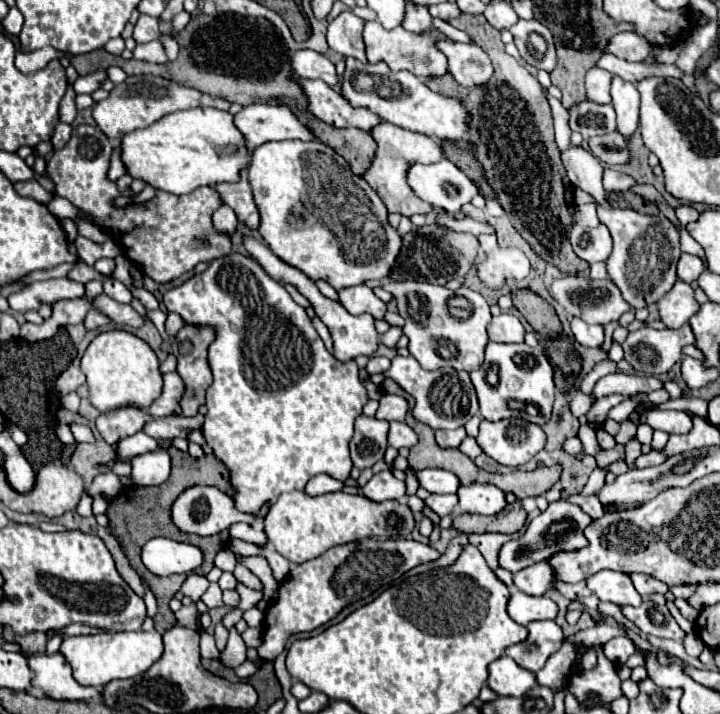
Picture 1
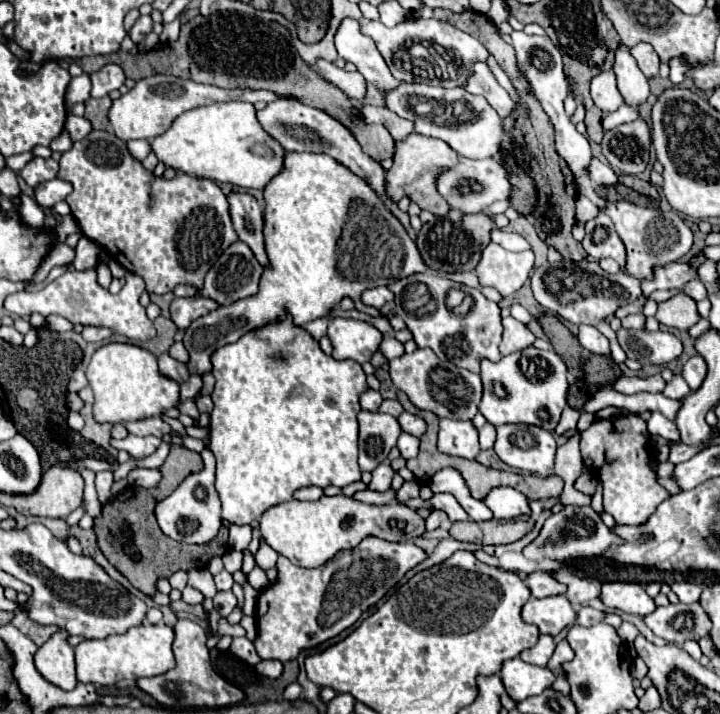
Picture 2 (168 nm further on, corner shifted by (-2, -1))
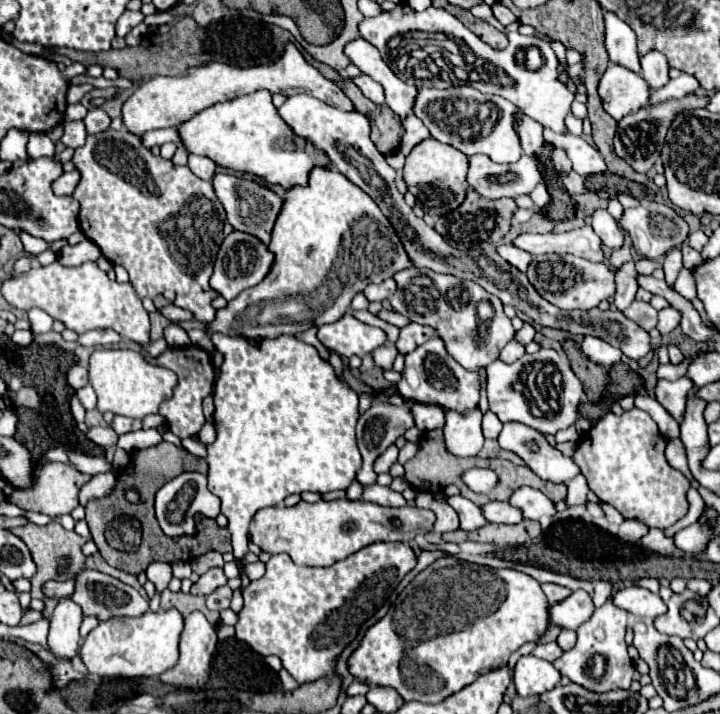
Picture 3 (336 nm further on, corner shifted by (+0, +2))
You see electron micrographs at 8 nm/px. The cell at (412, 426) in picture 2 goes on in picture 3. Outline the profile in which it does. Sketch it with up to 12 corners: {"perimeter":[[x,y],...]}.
{"perimeter":[[413,402],[415,426],[421,432],[445,426],[445,408]]}

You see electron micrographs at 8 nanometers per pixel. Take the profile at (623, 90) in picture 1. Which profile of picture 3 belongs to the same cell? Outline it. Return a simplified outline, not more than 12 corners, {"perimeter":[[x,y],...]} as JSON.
{"perimeter":[[605,12],[609,58],[641,70],[637,36],[615,12]]}

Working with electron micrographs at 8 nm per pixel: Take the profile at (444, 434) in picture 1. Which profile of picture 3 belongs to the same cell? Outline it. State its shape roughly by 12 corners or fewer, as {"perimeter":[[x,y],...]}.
{"perimeter":[[481,410],[447,412],[447,450],[477,456],[483,446]]}

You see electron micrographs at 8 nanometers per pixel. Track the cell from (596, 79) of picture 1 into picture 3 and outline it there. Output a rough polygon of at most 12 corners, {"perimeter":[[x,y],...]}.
{"perimeter":[[610,63],[599,96],[619,122],[647,106],[651,90],[641,74]]}

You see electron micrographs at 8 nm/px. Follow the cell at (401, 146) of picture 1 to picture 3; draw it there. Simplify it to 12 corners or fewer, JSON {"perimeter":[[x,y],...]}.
{"perimeter":[[435,138],[407,156],[403,176],[433,216],[459,208],[469,160]]}

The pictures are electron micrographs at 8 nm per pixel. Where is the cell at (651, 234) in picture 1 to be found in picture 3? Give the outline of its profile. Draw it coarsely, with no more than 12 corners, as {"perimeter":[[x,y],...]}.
{"perimeter":[[643,200],[619,224],[637,254],[659,260],[681,246],[687,222],[667,204]]}

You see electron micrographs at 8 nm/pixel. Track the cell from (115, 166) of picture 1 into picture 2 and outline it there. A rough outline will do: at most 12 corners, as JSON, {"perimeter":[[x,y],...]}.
{"perimeter":[[147,139],[127,141],[133,159],[143,161],[149,151]]}

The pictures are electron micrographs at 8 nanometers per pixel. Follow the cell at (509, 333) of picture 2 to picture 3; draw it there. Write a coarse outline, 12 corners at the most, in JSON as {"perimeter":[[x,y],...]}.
{"perimeter":[[511,340],[499,360],[511,364],[525,354],[525,348]]}

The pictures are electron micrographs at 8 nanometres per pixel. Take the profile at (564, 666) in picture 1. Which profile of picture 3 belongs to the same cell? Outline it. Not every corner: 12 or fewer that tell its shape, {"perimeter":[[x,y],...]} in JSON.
{"perimeter":[[563,628],[557,644],[563,650],[575,646],[575,630]]}

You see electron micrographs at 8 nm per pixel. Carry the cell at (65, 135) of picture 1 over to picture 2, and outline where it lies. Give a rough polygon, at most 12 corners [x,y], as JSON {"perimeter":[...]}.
{"perimeter":[[69,113],[65,131],[73,141],[83,139],[91,131],[85,117]]}

